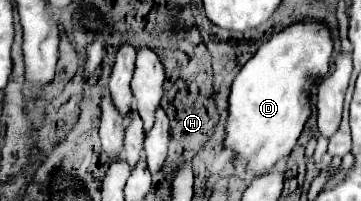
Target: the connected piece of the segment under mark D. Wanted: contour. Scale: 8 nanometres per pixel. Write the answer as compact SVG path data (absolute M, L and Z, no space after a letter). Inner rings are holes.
M304 18L274 34L242 66L230 92L224 148L232 148L238 158L248 158L252 174L268 172L276 160L286 160L292 152L310 118L310 90L320 76L328 74L332 54L330 28L318 18Z

